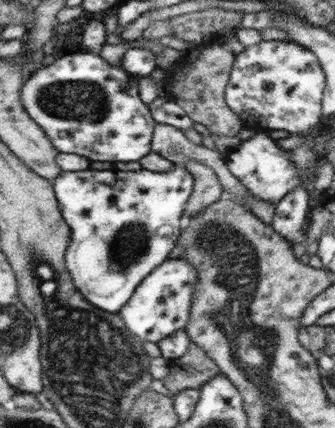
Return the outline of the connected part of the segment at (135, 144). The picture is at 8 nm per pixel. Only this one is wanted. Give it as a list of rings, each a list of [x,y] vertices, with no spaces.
[[[79,49],[50,60],[45,66],[33,68],[20,93],[19,97],[28,116],[46,132],[46,136],[60,153],[72,153],[90,161],[114,164],[140,161],[151,151],[156,121],[151,115],[149,105],[140,99],[136,76],[130,75],[118,65],[108,63],[99,54]]]

